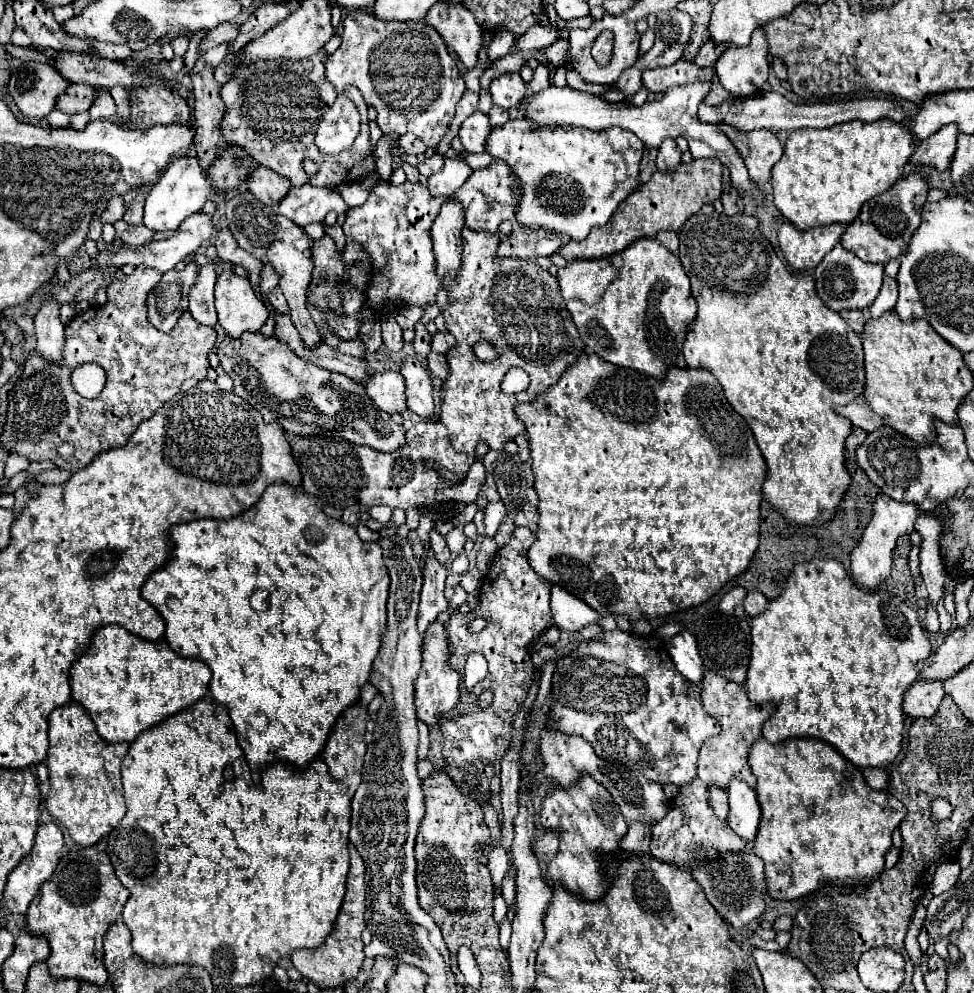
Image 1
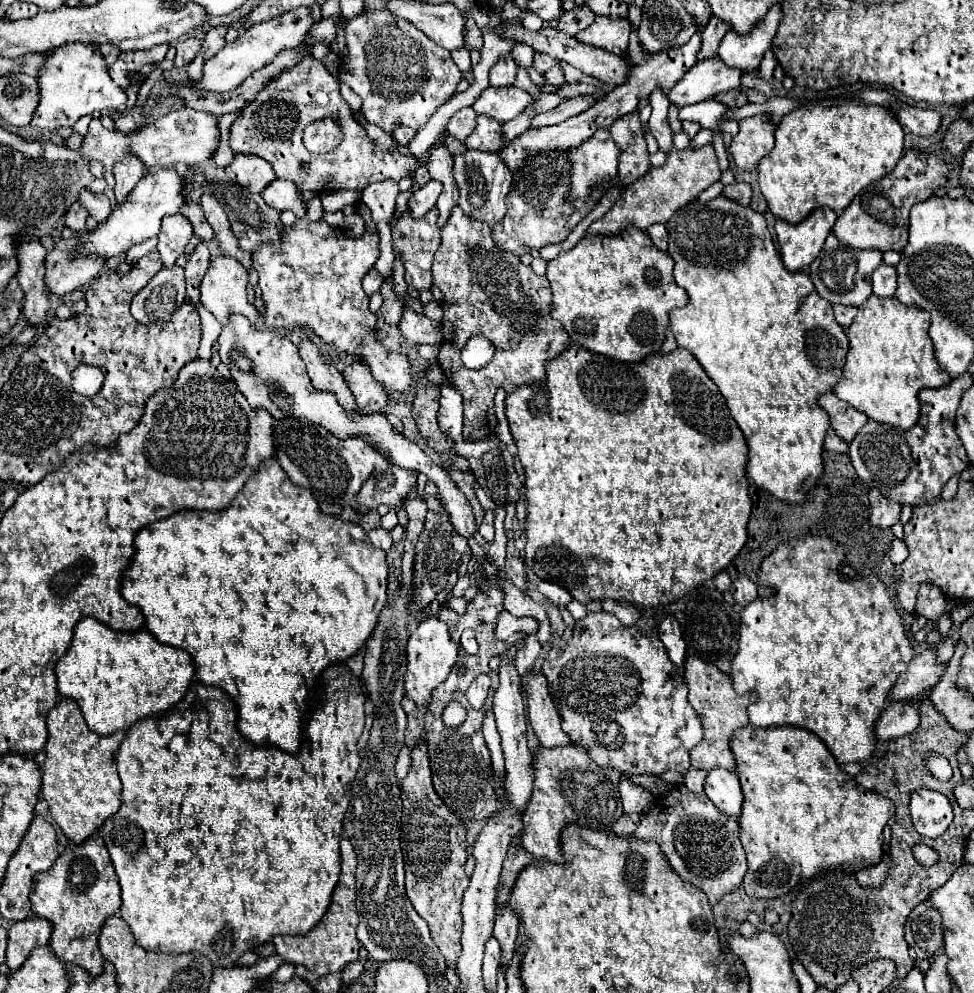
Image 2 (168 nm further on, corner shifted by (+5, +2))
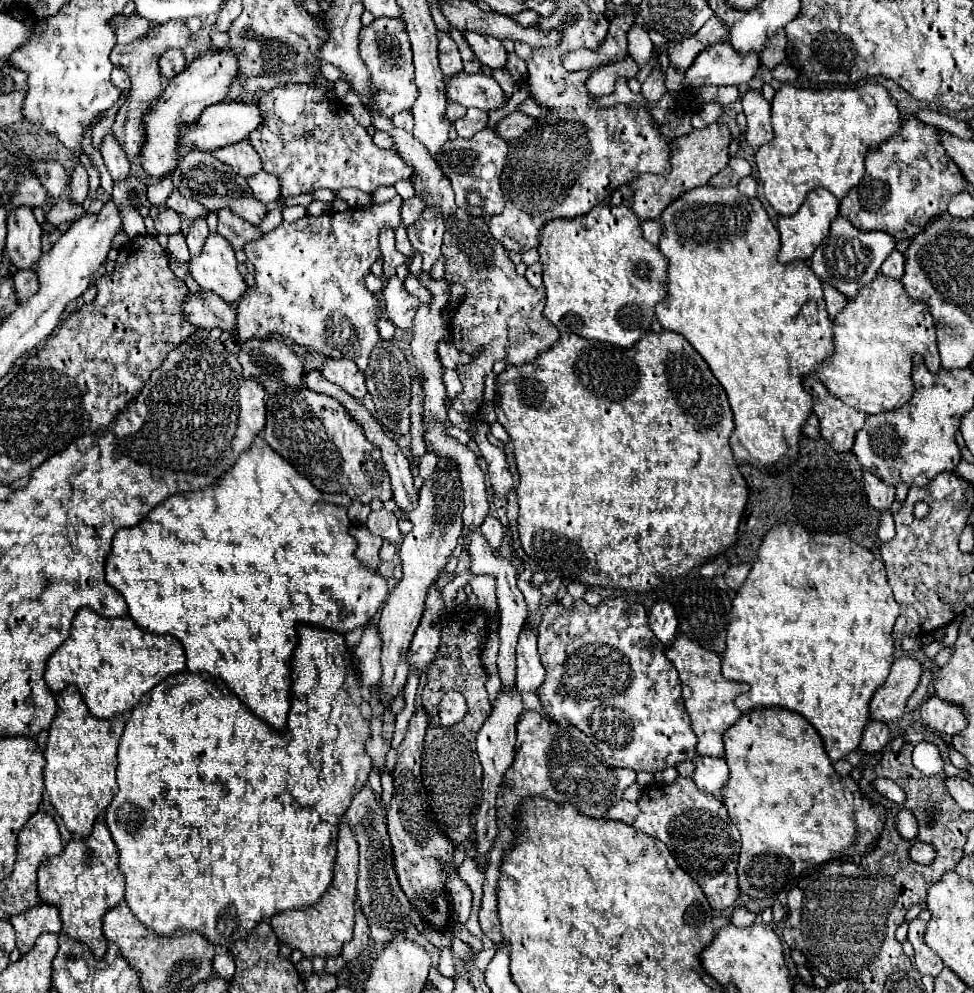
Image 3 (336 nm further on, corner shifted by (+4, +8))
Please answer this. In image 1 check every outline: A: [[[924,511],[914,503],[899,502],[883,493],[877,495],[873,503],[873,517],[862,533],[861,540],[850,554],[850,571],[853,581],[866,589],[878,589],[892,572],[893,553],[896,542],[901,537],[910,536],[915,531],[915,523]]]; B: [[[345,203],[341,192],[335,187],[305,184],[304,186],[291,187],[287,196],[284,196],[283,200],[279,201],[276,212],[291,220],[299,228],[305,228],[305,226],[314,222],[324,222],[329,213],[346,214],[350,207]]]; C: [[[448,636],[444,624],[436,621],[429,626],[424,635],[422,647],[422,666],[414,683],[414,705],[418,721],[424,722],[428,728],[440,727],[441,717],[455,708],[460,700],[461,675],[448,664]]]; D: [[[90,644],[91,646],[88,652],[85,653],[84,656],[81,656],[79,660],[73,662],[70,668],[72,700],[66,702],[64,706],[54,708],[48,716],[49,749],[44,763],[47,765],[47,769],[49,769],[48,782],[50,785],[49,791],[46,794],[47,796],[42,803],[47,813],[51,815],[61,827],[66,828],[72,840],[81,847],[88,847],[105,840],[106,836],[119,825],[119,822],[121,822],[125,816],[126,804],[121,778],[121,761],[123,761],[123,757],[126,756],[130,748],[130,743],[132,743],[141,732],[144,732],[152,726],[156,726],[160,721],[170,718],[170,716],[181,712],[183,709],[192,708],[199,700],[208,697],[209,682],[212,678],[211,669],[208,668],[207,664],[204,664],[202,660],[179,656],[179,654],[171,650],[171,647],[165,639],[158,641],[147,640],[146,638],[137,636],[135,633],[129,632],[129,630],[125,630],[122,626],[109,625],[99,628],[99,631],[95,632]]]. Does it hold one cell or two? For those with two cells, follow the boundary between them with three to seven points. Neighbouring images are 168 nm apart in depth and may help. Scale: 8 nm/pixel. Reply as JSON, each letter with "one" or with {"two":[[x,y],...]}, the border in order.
{"A":"one","B":"one","C":"one","D":{"two":[[72,699],[88,713],[96,731],[104,739],[111,743],[125,740],[129,743]]}}

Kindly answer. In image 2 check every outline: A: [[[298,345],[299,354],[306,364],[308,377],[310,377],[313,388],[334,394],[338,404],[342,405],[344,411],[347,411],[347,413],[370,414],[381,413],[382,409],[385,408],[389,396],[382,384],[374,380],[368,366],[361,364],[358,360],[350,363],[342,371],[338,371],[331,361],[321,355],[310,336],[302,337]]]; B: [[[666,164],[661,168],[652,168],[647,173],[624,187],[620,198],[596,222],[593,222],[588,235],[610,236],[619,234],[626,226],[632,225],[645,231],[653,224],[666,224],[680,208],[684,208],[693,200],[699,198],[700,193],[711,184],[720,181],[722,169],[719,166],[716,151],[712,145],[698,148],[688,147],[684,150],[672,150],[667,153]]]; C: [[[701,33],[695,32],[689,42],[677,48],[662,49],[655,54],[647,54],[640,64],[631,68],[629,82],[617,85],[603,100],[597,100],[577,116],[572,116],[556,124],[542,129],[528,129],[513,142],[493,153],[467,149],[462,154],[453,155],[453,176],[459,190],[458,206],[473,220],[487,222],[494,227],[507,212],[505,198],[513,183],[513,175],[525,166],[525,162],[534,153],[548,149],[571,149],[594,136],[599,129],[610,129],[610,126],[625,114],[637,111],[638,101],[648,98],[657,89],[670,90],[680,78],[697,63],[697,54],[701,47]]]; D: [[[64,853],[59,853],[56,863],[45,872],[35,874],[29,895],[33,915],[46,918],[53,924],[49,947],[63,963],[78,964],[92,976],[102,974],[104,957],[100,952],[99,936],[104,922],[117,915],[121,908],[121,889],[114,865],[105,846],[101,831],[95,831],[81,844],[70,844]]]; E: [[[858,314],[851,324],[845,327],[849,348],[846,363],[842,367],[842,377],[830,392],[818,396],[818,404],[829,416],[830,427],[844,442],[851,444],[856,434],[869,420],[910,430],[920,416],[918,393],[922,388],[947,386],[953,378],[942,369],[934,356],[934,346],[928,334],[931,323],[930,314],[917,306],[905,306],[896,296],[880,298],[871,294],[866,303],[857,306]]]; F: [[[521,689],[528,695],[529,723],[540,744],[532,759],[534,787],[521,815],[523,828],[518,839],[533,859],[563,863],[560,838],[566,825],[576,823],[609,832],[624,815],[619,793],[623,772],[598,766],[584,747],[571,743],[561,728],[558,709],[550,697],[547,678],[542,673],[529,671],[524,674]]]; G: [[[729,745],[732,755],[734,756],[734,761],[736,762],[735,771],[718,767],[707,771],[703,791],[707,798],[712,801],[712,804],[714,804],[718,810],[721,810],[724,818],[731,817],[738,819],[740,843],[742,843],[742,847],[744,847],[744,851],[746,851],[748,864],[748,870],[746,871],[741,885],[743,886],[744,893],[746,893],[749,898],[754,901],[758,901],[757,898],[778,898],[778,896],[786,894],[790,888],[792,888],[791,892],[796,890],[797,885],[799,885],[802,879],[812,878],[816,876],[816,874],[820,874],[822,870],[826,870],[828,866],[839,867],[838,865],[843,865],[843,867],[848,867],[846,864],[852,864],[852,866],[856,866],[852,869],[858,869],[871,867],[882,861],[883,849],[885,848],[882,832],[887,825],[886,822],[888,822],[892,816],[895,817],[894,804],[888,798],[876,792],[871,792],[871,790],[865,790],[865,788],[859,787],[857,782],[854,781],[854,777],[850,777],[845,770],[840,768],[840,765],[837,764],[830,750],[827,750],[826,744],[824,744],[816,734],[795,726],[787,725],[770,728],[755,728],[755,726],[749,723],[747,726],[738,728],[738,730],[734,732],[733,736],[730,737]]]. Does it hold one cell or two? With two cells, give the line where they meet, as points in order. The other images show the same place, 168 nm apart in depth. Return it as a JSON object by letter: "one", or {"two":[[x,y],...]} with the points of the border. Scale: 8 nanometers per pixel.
{"A":{"two":[[341,371],[341,376],[349,387],[357,408],[362,413]]},"B":"one","C":{"two":[[501,151],[498,155],[513,174]]},"D":"one","E":{"two":[[831,390],[839,399],[852,405],[868,418]]},"F":{"two":[[570,743],[553,747],[539,746]]},"G":{"two":[[736,771],[743,795],[738,819]]}}

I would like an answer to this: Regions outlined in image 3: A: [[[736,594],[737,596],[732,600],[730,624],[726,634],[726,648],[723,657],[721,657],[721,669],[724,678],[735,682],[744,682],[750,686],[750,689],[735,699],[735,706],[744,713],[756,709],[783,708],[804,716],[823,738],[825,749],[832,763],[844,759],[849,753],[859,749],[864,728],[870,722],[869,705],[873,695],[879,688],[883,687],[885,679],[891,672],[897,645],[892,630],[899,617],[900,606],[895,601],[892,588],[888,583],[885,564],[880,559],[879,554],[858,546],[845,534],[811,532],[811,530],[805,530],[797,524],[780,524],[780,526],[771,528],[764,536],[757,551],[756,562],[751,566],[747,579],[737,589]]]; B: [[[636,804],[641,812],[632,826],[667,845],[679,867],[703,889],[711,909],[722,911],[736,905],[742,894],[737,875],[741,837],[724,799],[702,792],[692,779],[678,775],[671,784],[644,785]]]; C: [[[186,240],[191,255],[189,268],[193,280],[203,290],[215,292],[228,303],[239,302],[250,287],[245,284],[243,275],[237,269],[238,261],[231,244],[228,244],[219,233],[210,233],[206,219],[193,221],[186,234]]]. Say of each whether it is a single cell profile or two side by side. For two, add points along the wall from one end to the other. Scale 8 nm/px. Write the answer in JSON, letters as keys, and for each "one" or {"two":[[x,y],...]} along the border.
{"A":"one","B":"one","C":{"two":[[210,233],[204,239],[202,250],[196,256],[191,257]]}}

